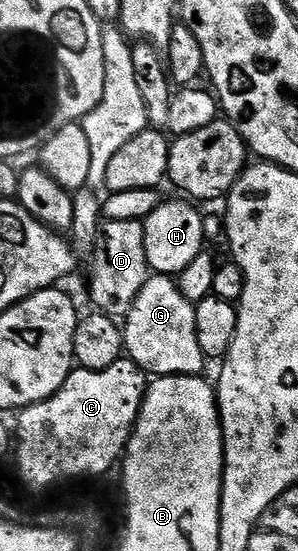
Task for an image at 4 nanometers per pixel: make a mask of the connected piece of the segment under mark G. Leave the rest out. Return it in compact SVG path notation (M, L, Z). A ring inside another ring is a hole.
M151 274L146 284L140 289L130 306L130 314L124 319L124 351L143 371L154 377L163 375L196 375L201 376L202 370L208 366L207 360L200 349L200 341L196 341L195 304L180 293L177 282L171 276Z

